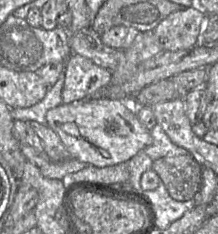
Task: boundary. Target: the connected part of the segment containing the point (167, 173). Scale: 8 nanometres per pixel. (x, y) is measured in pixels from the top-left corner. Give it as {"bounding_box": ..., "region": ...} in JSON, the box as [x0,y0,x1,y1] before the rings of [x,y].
{"bounding_box":[151,154,202,201],"region":[[[191,154],[159,158],[153,161],[151,169],[158,174],[168,193],[176,201],[193,199],[201,188],[202,166]]]}

